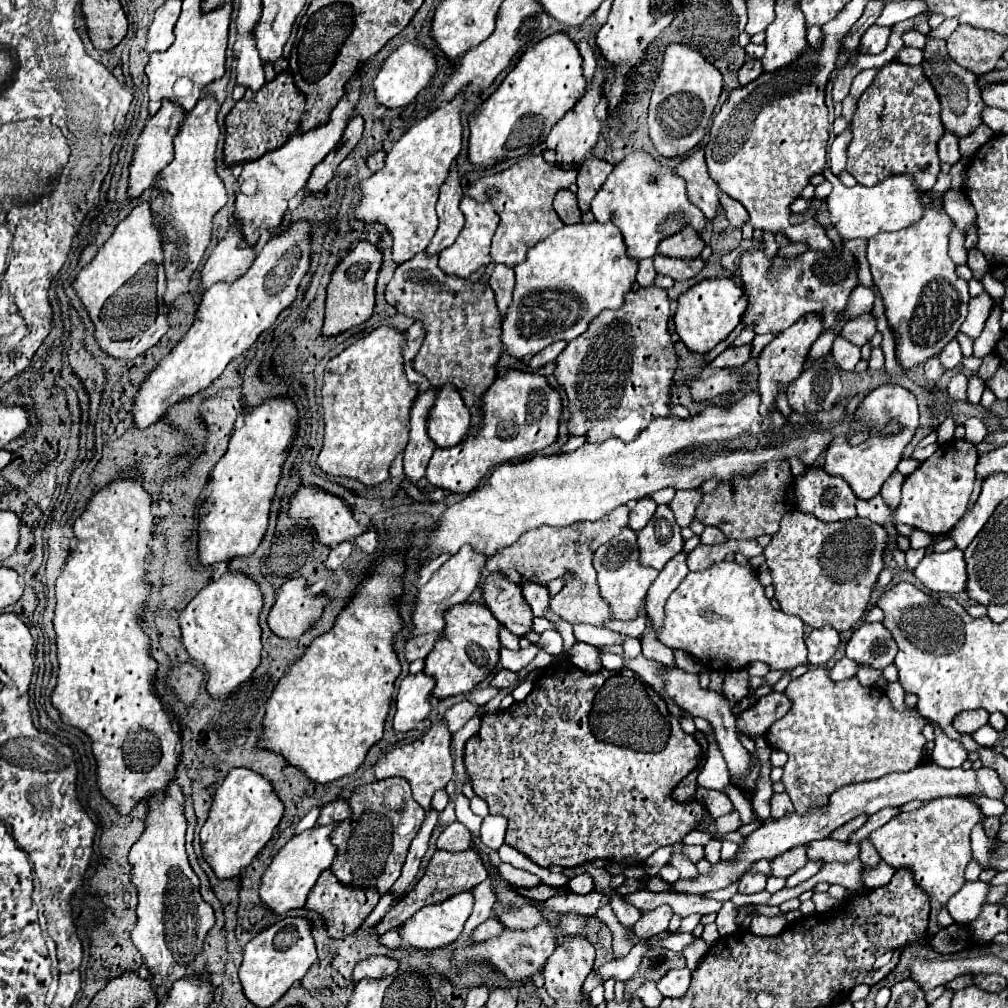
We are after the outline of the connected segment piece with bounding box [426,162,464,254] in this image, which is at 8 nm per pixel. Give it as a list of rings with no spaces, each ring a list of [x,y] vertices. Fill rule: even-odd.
[[[454,162],[450,166],[446,184],[440,188],[440,198],[436,204],[440,224],[432,242],[426,248],[430,254],[436,254],[448,248],[464,228],[464,214],[460,214],[460,198],[462,198],[462,186],[458,178],[458,166]]]

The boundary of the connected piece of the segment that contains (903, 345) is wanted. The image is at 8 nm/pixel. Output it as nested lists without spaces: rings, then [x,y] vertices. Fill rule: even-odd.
[[[926,192],[920,198],[922,204],[922,218],[898,232],[882,232],[868,240],[868,262],[870,262],[870,272],[874,278],[874,284],[878,286],[884,306],[886,306],[886,318],[888,324],[900,334],[900,344],[896,350],[898,362],[910,370],[918,364],[924,364],[930,356],[940,354],[942,348],[956,336],[960,330],[966,314],[968,314],[968,284],[956,274],[956,264],[948,256],[948,242],[950,242],[950,232],[954,228],[952,218],[944,210],[944,194],[940,200],[934,198],[934,192]]]

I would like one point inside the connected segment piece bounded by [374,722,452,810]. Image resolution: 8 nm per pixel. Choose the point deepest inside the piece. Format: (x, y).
(426, 764)

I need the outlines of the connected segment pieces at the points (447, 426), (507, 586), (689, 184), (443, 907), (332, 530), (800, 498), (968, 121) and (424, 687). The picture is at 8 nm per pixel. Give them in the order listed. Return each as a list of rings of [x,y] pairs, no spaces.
[[[444,384],[428,420],[428,436],[438,448],[452,448],[464,440],[468,428],[470,412],[460,392],[454,388],[454,384]]]
[[[488,574],[482,596],[490,612],[516,636],[526,636],[532,630],[532,610],[522,596],[522,586],[508,580],[504,574]]]
[[[696,148],[692,154],[688,154],[676,168],[678,176],[686,180],[686,190],[690,200],[712,220],[716,216],[718,206],[718,184],[708,176],[706,162],[704,162],[704,148]]]
[[[464,892],[464,894],[456,894],[452,898],[448,898],[442,904],[434,904],[434,906],[424,906],[422,910],[418,910],[404,926],[402,926],[402,940],[408,946],[414,948],[422,948],[422,950],[434,950],[434,948],[442,948],[448,946],[452,942],[456,942],[462,934],[464,922],[468,920],[468,916],[472,914],[472,904],[474,904],[474,896],[472,892]]]
[[[302,486],[290,498],[290,516],[308,518],[312,528],[318,532],[318,540],[326,546],[334,546],[345,540],[356,538],[368,532],[368,526],[358,524],[352,510],[344,500],[324,492],[312,490],[312,486]]]
[[[806,468],[802,476],[796,476],[794,480],[794,490],[796,490],[796,508],[800,512],[814,514],[816,518],[824,522],[836,522],[836,520],[848,520],[856,516],[856,496],[850,490],[840,476],[830,476],[822,468]]]
[[[928,38],[926,48],[924,48],[924,62],[922,62],[924,74],[932,80],[938,96],[940,96],[940,104],[942,104],[942,124],[948,132],[952,132],[958,138],[968,136],[974,128],[978,128],[982,124],[982,110],[986,108],[980,90],[976,88],[976,76],[960,66],[956,66],[946,52],[946,42],[944,40],[936,40],[936,38]]]
[[[418,672],[408,674],[396,696],[396,716],[394,716],[394,730],[396,732],[408,732],[414,730],[420,722],[426,720],[430,714],[430,696],[436,686],[436,680],[432,676]]]

